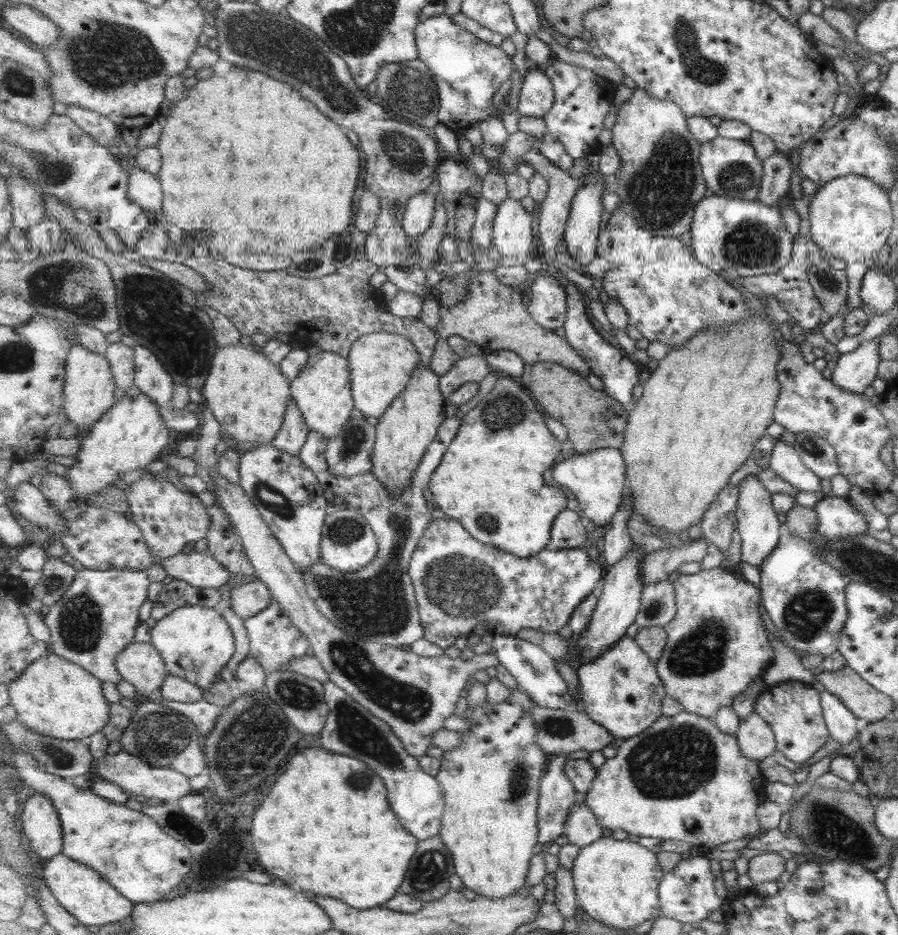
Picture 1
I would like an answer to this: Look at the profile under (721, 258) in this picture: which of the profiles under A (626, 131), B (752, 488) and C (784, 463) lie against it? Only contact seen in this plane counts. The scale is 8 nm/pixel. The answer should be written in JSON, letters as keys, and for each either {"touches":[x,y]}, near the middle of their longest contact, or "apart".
{"A":{"touches":[695,210]},"B":"apart","C":"apart"}

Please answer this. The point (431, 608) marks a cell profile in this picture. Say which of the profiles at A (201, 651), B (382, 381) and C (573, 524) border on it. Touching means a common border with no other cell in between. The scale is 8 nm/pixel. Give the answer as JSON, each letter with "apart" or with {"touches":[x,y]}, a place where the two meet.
{"A":"apart","B":"apart","C":{"touches":[562,548]}}

